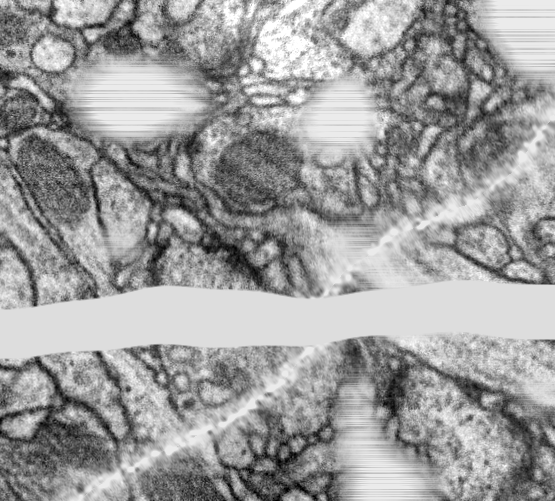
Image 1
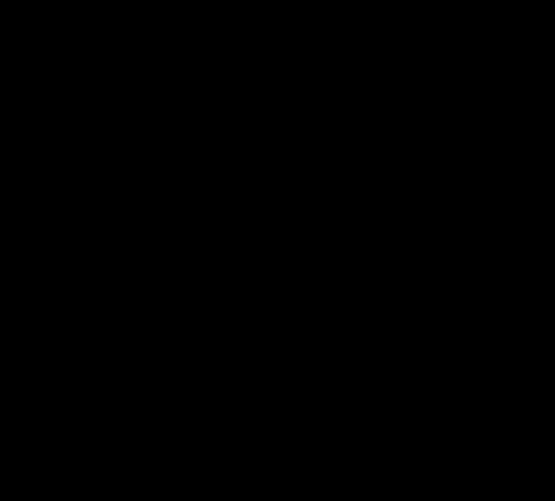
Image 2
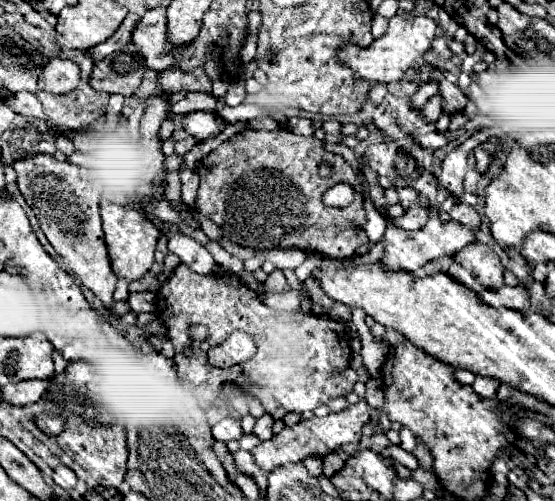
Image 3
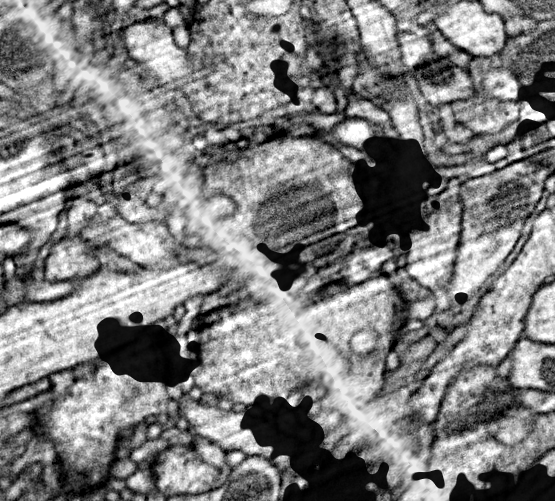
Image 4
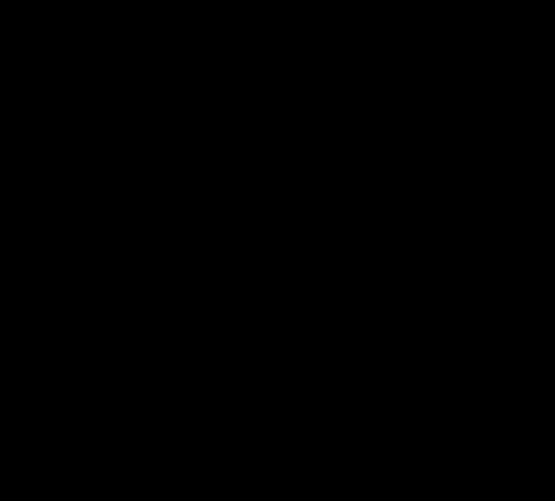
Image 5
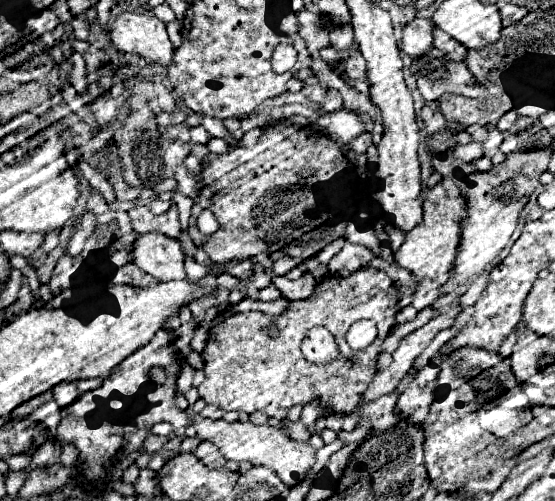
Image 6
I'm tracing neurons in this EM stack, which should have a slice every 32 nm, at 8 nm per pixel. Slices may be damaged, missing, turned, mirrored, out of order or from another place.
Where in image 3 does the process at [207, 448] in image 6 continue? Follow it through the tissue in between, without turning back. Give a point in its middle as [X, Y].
[334, 462]

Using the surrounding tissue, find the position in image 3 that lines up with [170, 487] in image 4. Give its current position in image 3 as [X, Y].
[378, 495]

